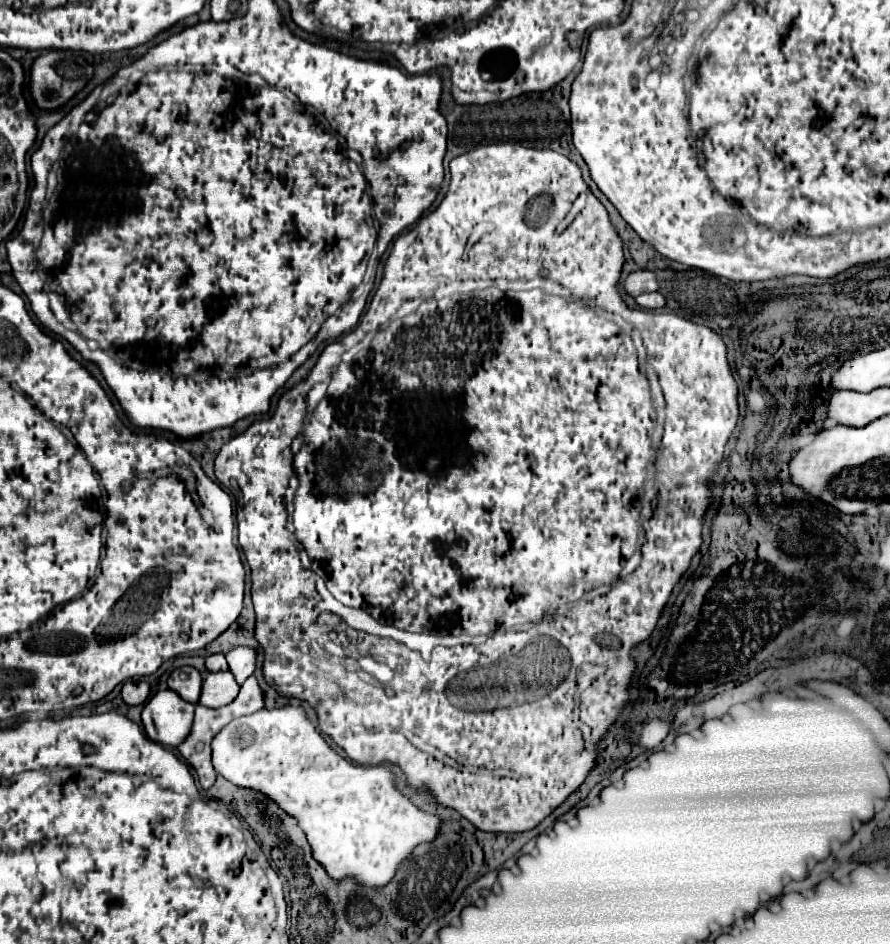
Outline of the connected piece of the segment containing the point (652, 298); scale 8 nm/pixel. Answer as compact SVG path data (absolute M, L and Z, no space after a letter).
M643 293L635 297L635 301L643 309L663 309L665 307L665 297L661 293Z

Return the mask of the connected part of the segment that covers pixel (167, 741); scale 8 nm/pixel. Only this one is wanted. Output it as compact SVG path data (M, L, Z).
M157 691L141 713L147 737L163 747L179 747L191 731L193 709L195 705L181 699L175 691Z

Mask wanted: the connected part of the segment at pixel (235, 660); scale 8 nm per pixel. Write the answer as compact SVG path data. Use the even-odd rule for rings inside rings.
M233 647L227 653L229 671L235 675L235 681L241 685L247 677L253 675L257 661L257 651L253 647Z

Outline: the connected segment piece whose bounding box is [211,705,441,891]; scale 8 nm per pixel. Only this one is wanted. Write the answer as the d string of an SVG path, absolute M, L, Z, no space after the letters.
M285 705L277 709L261 709L253 715L233 719L213 739L213 767L229 783L241 789L253 789L271 799L303 829L311 853L319 865L335 881L353 879L357 887L381 889L391 883L397 867L409 857L409 853L421 845L437 839L441 829L441 817L435 813L421 811L409 797L395 787L391 769L379 765L363 769L353 761L341 757L329 747L323 735L315 729L301 707Z

